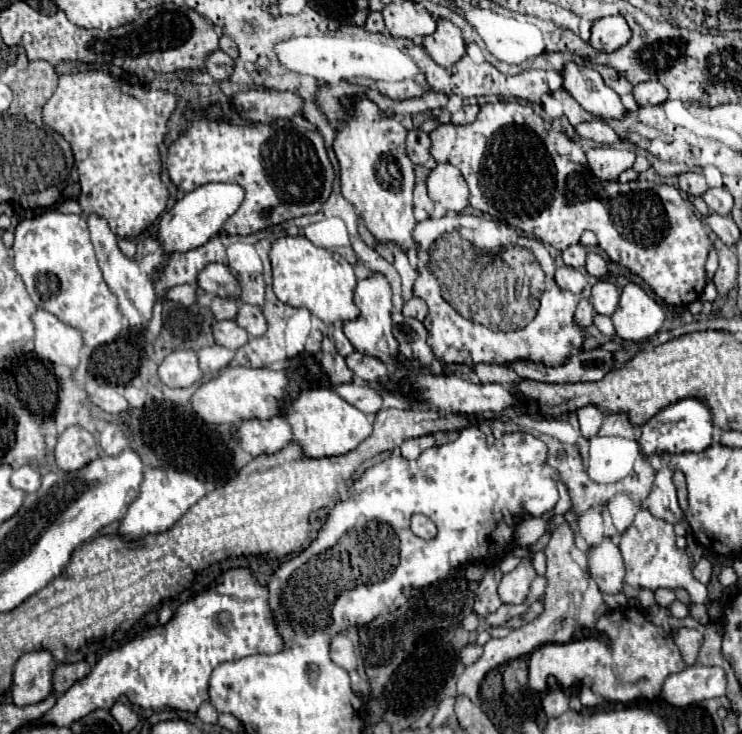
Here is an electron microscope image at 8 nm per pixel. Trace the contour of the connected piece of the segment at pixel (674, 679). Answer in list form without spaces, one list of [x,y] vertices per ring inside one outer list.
[[[694,665],[680,673],[668,675],[662,683],[660,697],[672,707],[688,707],[692,703],[722,697],[726,691],[726,675],[720,667]]]

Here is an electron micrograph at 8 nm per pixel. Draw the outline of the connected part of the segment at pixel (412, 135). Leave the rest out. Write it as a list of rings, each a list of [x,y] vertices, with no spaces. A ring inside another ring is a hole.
[[[420,129],[410,131],[406,139],[406,153],[414,165],[424,165],[430,159],[430,137]]]

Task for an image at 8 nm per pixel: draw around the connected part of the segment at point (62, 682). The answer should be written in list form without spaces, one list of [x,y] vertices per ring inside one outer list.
[[[70,663],[70,665],[58,665],[54,669],[54,683],[52,683],[52,691],[56,695],[62,695],[64,691],[68,691],[76,681],[84,679],[90,673],[88,663]]]

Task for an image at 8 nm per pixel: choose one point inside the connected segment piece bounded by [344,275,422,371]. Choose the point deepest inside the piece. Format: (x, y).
(371, 333)

